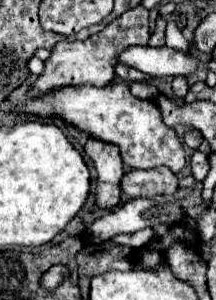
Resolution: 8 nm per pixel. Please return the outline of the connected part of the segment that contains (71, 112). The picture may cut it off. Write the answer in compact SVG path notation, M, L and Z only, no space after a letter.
M114 82L104 88L86 86L86 88L64 88L54 92L52 96L40 96L28 102L18 112L38 114L38 116L58 116L68 124L74 124L78 130L100 138L104 142L112 142L120 146L120 154L126 166L130 168L156 168L168 166L174 174L178 174L186 164L186 152L182 138L174 128L164 124L160 108L152 100L140 100L132 96L126 82Z

